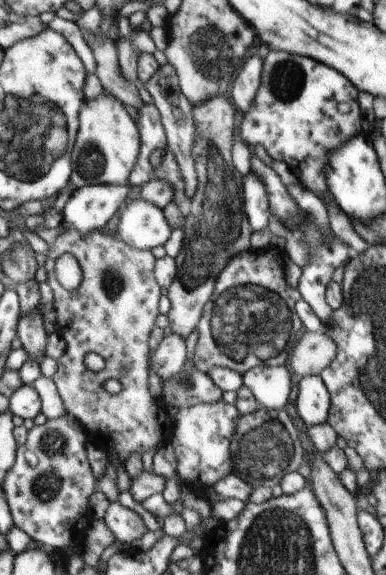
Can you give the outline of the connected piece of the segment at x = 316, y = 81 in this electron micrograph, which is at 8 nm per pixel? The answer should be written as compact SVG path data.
M270 50L268 56L264 58L262 70L262 82L254 104L250 106L250 110L243 114L243 120L240 124L240 134L243 141L252 149L258 144L262 144L268 155L274 160L280 160L288 165L288 168L297 177L299 184L302 184L316 196L320 196L322 200L328 196L332 201L332 194L328 192L328 180L324 176L324 172L328 172L332 162L332 150L338 150L340 144L348 144L348 140L352 140L352 136L363 133L360 128L360 112L358 112L358 104L356 104L356 94L358 90L354 88L354 84L346 78L342 78L340 72L310 60L310 58L302 58L302 56L292 56L288 52L274 52Z

